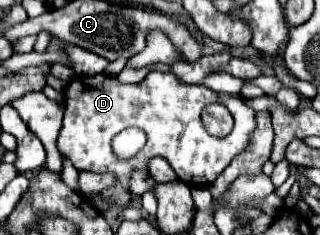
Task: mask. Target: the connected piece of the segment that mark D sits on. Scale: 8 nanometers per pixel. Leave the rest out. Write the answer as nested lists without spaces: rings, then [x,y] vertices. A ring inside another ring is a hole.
[[[151,71],[138,84],[120,84],[116,78],[106,74],[76,78],[68,84],[64,106],[64,126],[58,136],[60,154],[78,170],[114,172],[118,176],[118,188],[102,192],[102,196],[106,202],[116,202],[118,206],[126,206],[130,200],[130,172],[134,168],[146,170],[146,162],[150,158],[162,156],[167,159],[178,178],[186,184],[208,186],[242,150],[246,150],[246,146],[250,146],[250,134],[256,130],[256,112],[240,94],[218,94],[206,86],[182,84],[168,72]],[[210,102],[226,104],[234,116],[234,130],[224,140],[208,136],[202,128],[200,112]],[[126,126],[138,126],[148,136],[148,142],[140,152],[140,160],[118,160],[112,152],[112,136]]]

